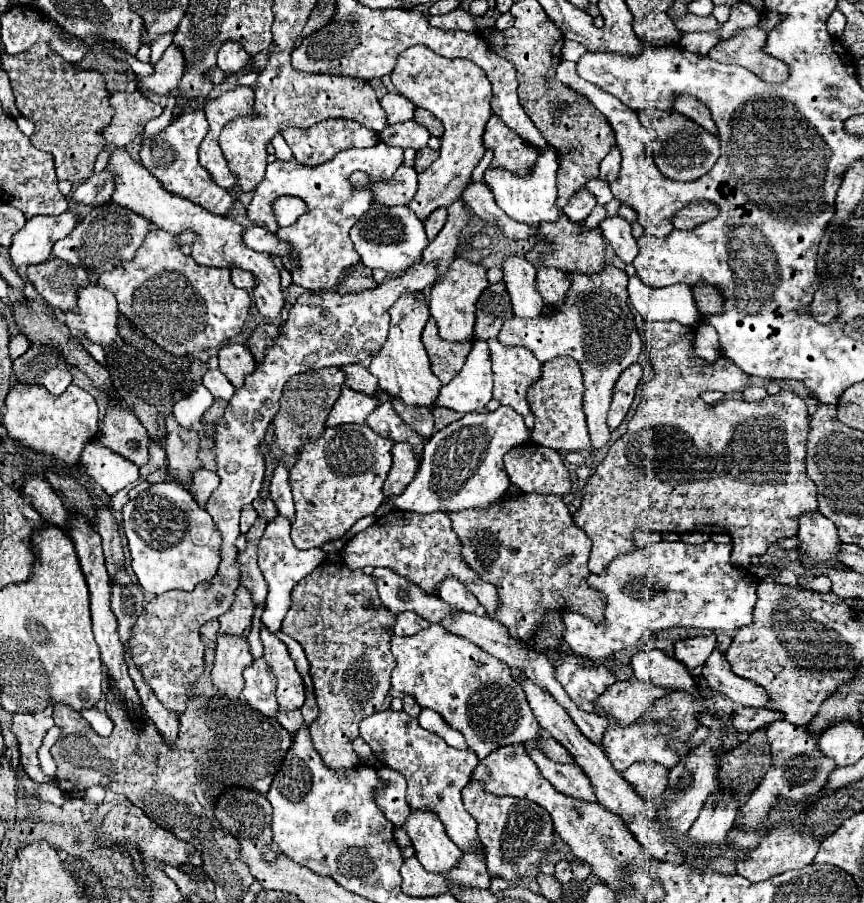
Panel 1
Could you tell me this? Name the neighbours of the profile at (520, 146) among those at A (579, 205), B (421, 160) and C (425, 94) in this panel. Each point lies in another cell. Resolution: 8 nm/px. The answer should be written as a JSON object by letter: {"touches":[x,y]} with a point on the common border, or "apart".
{"A":"apart","B":"apart","C":{"touches":[484,132]}}

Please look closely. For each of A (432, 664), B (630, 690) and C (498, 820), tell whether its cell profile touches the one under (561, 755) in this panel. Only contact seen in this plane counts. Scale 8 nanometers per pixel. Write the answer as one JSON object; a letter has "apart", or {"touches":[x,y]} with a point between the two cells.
{"A":{"touches":[533,739]},"B":"apart","C":"apart"}

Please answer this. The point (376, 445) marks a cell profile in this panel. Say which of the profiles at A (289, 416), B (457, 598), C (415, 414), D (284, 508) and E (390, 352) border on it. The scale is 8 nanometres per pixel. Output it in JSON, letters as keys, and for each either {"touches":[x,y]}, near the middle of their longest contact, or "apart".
{"A":{"touches":[311,439]},"B":"apart","C":"apart","D":{"touches":[291,496]},"E":"apart"}

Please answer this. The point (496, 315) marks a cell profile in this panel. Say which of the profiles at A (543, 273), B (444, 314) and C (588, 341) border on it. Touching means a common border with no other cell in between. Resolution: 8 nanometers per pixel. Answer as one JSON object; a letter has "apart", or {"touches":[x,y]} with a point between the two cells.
{"A":"apart","B":{"touches":[475,311]},"C":{"touches":[502,325]}}

